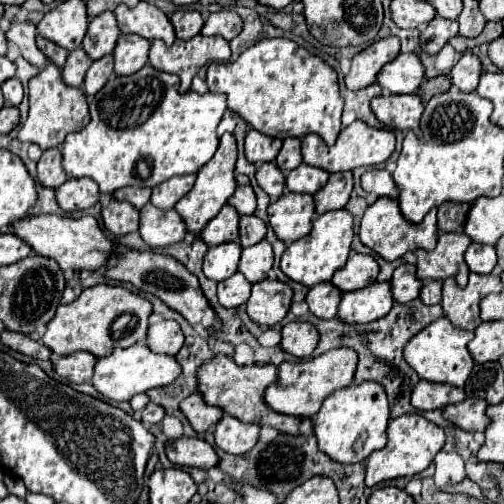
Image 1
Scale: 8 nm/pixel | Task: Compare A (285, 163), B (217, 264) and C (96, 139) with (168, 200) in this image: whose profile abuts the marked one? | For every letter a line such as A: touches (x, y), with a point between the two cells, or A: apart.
A: apart
B: apart
C: touches (174, 176)

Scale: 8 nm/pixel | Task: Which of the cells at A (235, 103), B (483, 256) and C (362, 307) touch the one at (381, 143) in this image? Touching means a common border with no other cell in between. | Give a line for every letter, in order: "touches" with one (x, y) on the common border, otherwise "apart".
A: touches (323, 140)
B: apart
C: apart

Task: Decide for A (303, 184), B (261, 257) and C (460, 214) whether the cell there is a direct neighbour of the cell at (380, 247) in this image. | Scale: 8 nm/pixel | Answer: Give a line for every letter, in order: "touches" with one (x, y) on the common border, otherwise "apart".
A: apart
B: apart
C: touches (436, 221)

